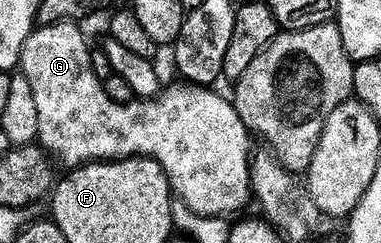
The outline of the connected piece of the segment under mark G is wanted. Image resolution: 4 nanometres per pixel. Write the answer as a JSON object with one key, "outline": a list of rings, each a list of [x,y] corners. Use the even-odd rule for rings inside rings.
{"outline":[[[73,21],[62,23],[53,23],[46,27],[38,26],[27,37],[27,41],[21,50],[21,62],[19,64],[20,74],[27,77],[27,81],[31,81],[31,90],[35,92],[35,106],[39,108],[39,133],[37,134],[40,146],[58,164],[66,163],[66,168],[76,169],[85,166],[86,163],[95,163],[98,161],[112,161],[115,159],[153,159],[159,165],[163,165],[163,169],[169,178],[169,184],[172,185],[174,192],[189,206],[189,209],[195,214],[206,216],[230,217],[236,211],[241,211],[248,205],[249,201],[254,198],[252,189],[252,169],[251,150],[249,151],[249,139],[251,140],[251,132],[245,126],[245,122],[239,117],[236,106],[232,102],[229,103],[221,95],[216,95],[216,90],[198,87],[196,85],[180,85],[181,87],[166,86],[161,94],[155,99],[137,99],[127,104],[116,103],[105,92],[105,85],[98,81],[93,72],[93,51],[89,43],[85,40],[85,35],[80,31],[78,24]]]}

